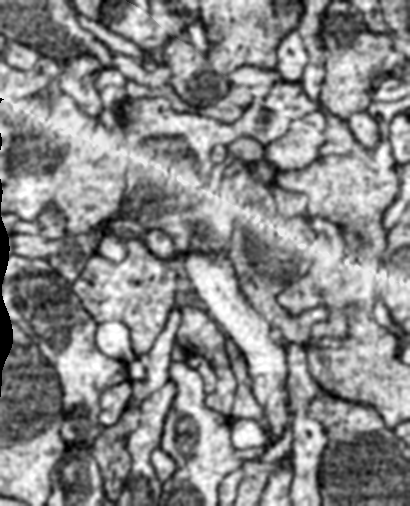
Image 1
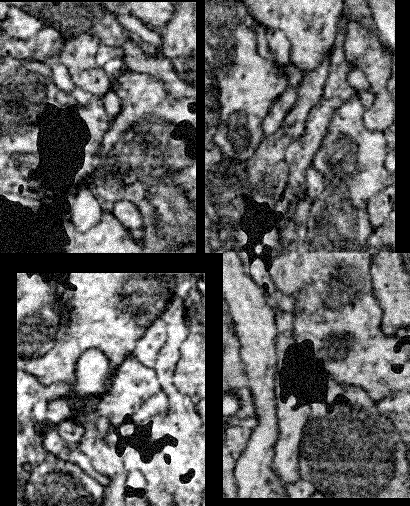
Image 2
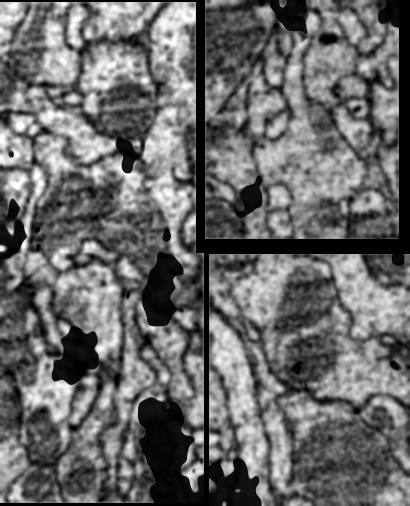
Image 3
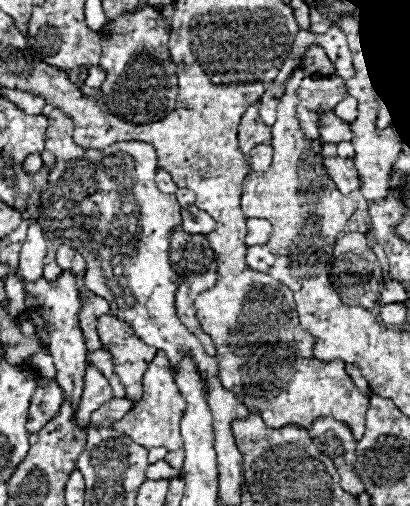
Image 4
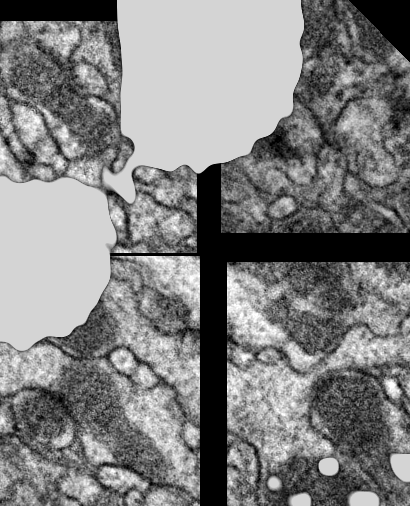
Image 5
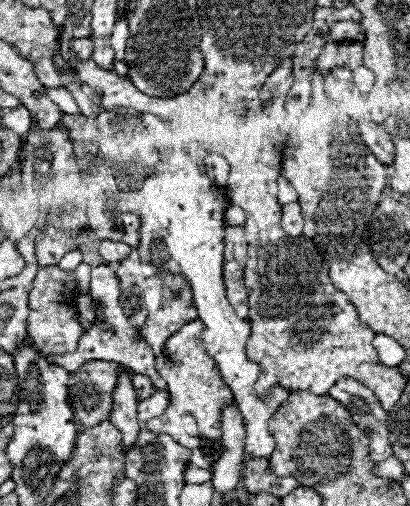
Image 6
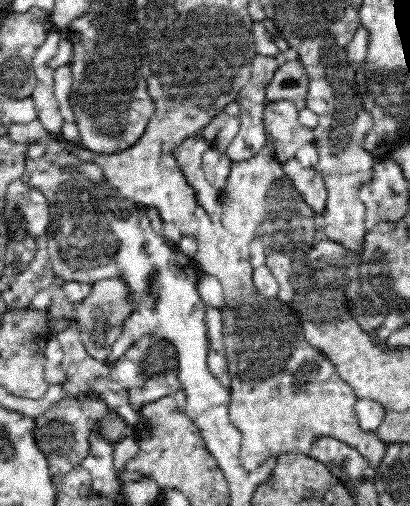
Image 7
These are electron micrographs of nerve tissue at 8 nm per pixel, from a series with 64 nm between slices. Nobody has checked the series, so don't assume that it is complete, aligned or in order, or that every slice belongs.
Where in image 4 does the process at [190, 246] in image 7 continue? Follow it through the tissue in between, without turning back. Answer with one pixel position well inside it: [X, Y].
[185, 197]

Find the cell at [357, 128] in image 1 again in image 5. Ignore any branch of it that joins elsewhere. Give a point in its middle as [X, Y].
[121, 479]

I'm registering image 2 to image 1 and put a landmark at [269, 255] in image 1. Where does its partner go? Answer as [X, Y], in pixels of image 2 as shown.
[59, 502]

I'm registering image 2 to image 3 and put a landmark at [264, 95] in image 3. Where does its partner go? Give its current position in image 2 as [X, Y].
[137, 376]

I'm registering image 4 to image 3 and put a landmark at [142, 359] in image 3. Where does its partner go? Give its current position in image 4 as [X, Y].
[103, 370]

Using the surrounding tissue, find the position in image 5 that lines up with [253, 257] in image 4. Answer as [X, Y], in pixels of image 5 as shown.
[127, 357]

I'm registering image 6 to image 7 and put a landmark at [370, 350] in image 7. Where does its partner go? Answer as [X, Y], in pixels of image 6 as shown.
[391, 291]

